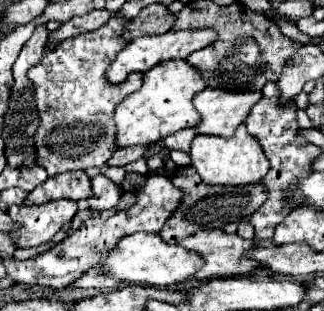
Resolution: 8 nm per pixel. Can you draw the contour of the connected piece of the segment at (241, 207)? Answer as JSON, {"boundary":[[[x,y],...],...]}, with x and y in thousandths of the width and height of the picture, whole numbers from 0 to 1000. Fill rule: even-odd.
{"boundary":[[[593,531],[580,537],[543,537],[531,550],[519,543],[481,543],[463,550],[481,563],[512,563],[537,601],[556,601],[562,614],[574,614],[574,640],[562,640],[556,666],[537,678],[537,698],[525,698],[525,717],[512,717],[512,736],[494,743],[500,768],[519,781],[549,781],[586,756],[599,756],[617,736],[667,736],[685,730],[710,711],[747,711],[747,704],[772,704],[778,685],[821,646],[827,621],[821,601],[809,588],[784,588],[784,595],[735,595],[735,601],[685,601],[685,595],[636,595],[605,543]]]}

